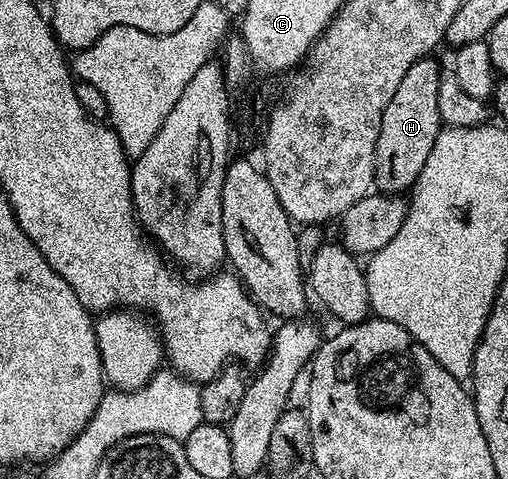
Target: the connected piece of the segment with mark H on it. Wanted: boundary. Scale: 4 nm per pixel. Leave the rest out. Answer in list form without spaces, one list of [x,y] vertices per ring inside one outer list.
[[[427,56],[416,60],[408,68],[404,80],[396,87],[388,108],[384,108],[384,120],[380,120],[380,136],[376,139],[374,184],[383,194],[401,194],[409,191],[418,181],[424,164],[436,144],[436,136],[444,129],[440,116],[440,80],[444,73],[438,67],[437,57]]]

